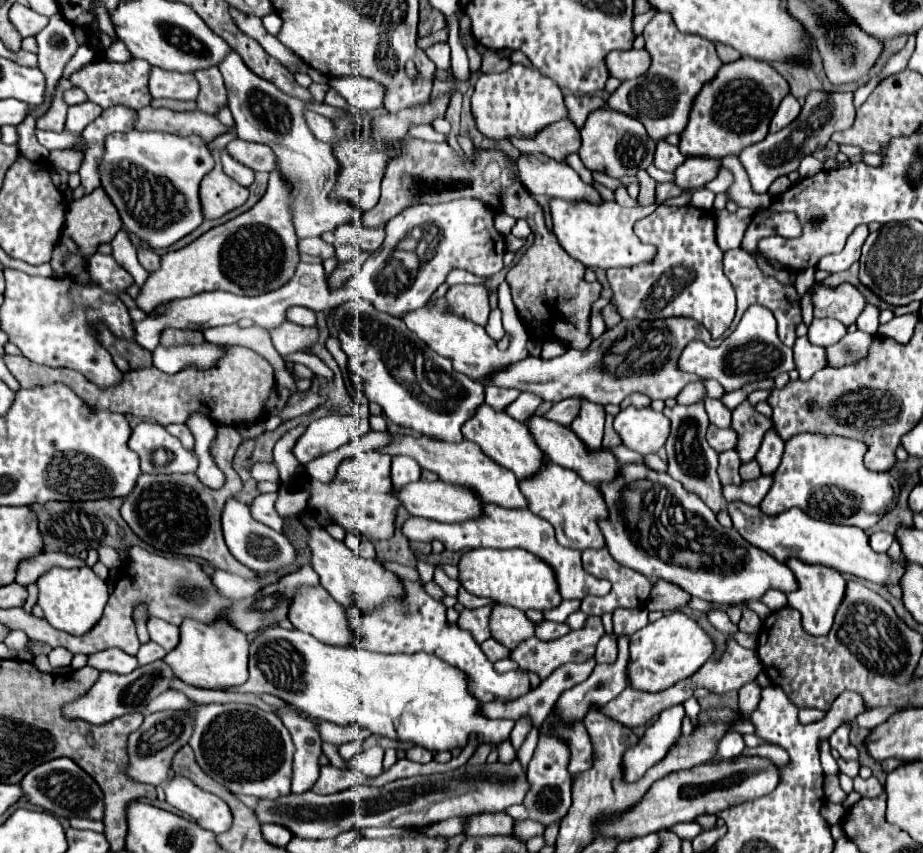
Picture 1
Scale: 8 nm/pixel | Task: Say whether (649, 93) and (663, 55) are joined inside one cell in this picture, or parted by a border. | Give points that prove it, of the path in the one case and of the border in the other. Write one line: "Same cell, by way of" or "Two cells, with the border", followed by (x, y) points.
Same cell, by way of (650, 74)

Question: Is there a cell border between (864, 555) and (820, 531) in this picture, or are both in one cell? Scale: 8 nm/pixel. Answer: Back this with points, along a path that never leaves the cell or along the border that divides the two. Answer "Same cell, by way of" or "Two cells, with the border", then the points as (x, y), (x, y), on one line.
Same cell, by way of (850, 550)

